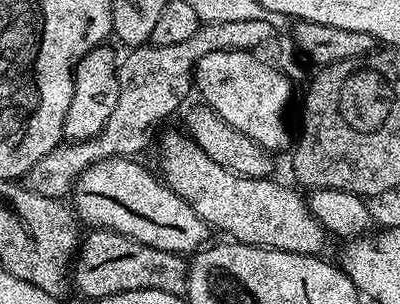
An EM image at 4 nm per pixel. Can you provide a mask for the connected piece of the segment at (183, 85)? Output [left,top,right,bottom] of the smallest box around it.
[25,20,300,200]

